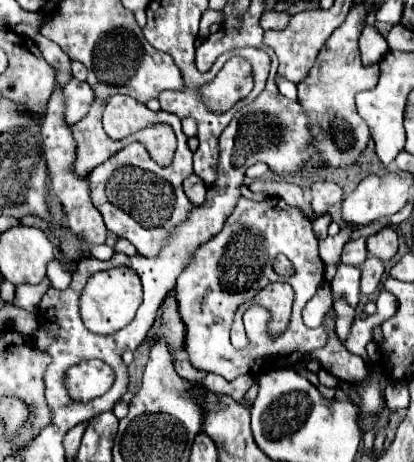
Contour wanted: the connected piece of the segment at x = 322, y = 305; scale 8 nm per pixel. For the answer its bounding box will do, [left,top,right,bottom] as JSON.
[304,283,333,328]

